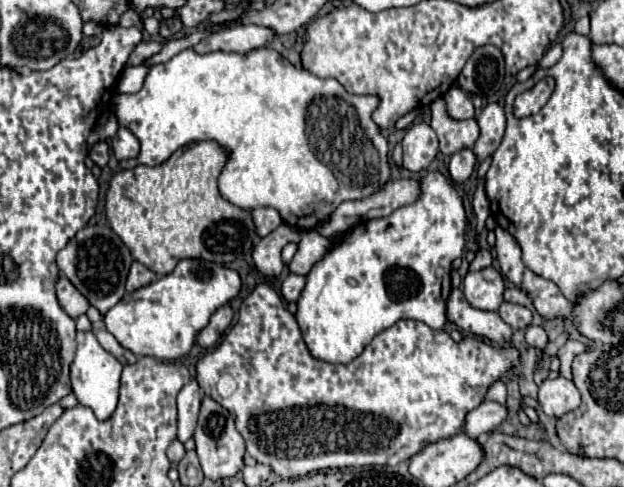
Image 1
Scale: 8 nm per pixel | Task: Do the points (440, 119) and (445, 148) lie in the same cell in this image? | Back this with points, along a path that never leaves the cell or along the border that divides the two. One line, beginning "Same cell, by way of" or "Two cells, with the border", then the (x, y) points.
Same cell, by way of (442, 134)

